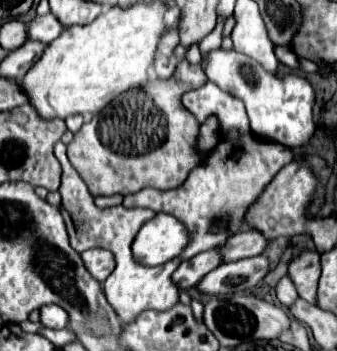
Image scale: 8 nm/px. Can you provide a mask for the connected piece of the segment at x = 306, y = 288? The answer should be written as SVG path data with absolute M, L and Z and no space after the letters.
M303 249L299 257L293 257L289 261L287 273L289 273L291 281L295 283L299 297L313 301L313 297L317 295L317 281L319 281L319 275L321 275L319 253Z

